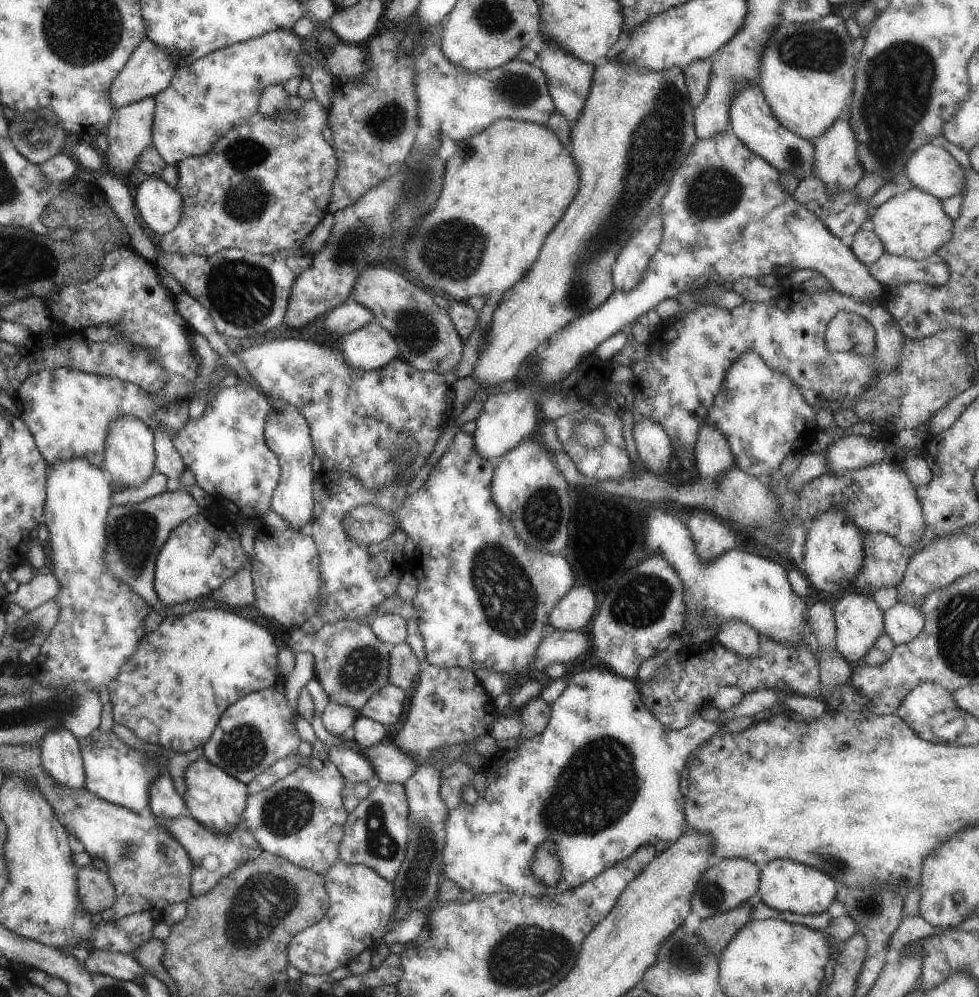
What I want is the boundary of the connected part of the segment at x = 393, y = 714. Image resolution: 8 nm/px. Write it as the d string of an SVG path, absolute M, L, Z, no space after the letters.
M392 683L376 691L366 704L359 709L358 716L381 722L384 726L390 726L398 722L404 712L407 692Z

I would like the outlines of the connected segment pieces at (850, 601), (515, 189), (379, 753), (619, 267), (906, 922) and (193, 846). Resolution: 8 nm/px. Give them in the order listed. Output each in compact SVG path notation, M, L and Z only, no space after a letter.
M850 589L844 592L842 598L834 604L836 627L835 652L844 657L847 662L858 662L874 646L874 643L884 633L884 611L872 600L870 594Z
M500 119L482 132L455 142L453 156L445 162L443 183L430 214L405 245L404 272L433 294L467 302L474 296L500 295L532 268L546 237L562 218L579 189L579 168L558 135L547 125Z
M379 742L369 747L362 747L359 743L346 743L345 746L364 753L373 764L375 776L387 783L404 784L418 766L411 755L402 752L402 749L392 743Z
M659 210L645 221L629 241L619 250L611 275L614 286L621 291L633 289L641 280L654 253L658 250L663 220Z
M919 914L915 917L903 917L900 926L892 933L889 940L889 950L902 951L904 947L918 939L930 937L934 933L944 932L941 927L933 927Z
M189 814L177 816L173 819L165 819L156 816L156 821L189 852L192 861L191 870L191 894L194 897L206 894L224 875L230 874L244 863L258 858L263 848L253 837L250 830L238 828L230 835L216 835L211 830L205 829Z

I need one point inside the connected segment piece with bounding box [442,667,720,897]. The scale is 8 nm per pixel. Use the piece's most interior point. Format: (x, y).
(600, 739)

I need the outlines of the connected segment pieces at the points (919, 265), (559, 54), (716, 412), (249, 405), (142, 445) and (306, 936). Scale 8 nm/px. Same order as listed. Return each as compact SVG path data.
M885 252L868 266L868 270L885 289L914 281L941 288L949 279L949 268L937 254L915 261Z
M544 40L537 65L543 70L550 85L550 94L555 104L555 110L561 112L572 126L578 116L581 115L592 86L593 72L595 71L594 63L588 64L583 60L577 59L574 55L563 51L556 43Z
M749 350L744 351L728 369L708 409L706 421L710 421L726 437L736 467L752 476L768 479L780 470L779 466L788 454L803 454L810 449L816 434L821 431L814 420L815 414L789 376L770 368L756 351Z
M239 380L235 386L224 388L216 394L203 415L190 419L172 439L174 448L182 456L186 466L194 473L195 483L207 494L210 506L227 510L230 514L242 513L251 519L262 516L271 508L271 498L278 486L281 470L278 457L266 446L264 429L271 411L270 398L255 382Z
M119 416L110 425L103 468L111 474L115 489L140 487L154 474L156 453L153 436L153 430L134 417Z
M338 860L323 874L325 889L329 896L326 914L312 926L302 929L290 940L287 959L304 975L328 975L338 966L347 966L360 952L374 948L382 942L387 932L387 922L395 909L393 882L382 878L374 869L366 865L355 865Z

